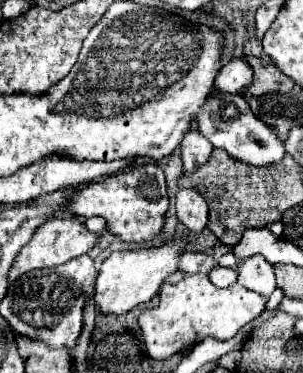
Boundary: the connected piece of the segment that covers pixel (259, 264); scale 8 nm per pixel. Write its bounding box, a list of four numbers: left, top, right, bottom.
[218,253,276,297]

